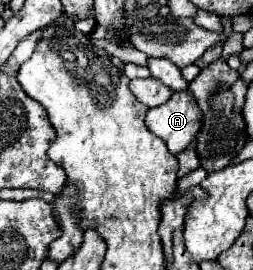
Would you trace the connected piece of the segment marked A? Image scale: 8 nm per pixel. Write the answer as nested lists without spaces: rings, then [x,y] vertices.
[[[188,91],[172,93],[166,103],[148,109],[146,127],[164,139],[172,155],[178,155],[196,139],[200,109]]]

